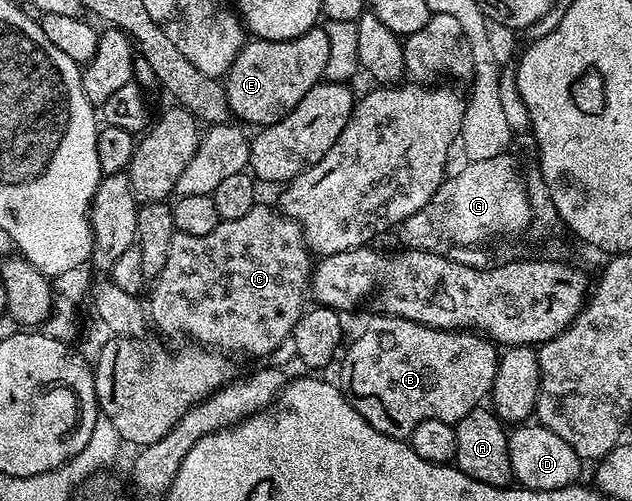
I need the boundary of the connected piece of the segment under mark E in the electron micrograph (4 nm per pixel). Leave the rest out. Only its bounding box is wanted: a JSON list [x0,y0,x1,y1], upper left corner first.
[225,26,332,126]

